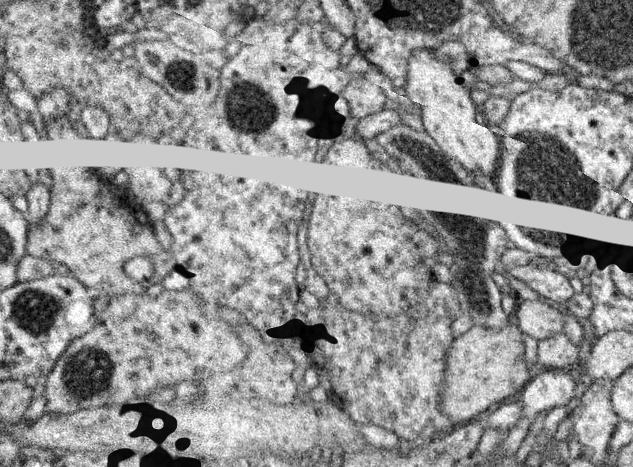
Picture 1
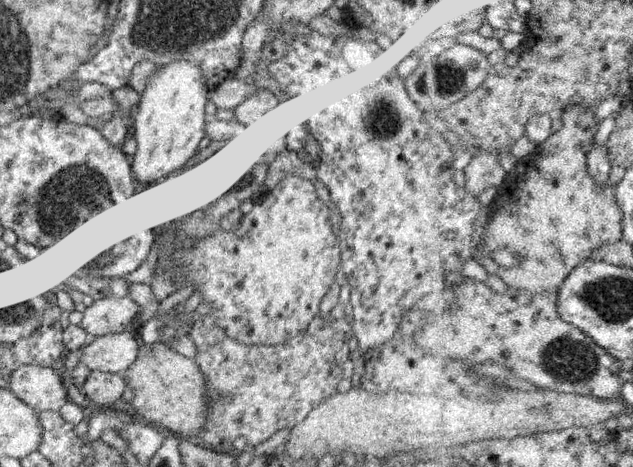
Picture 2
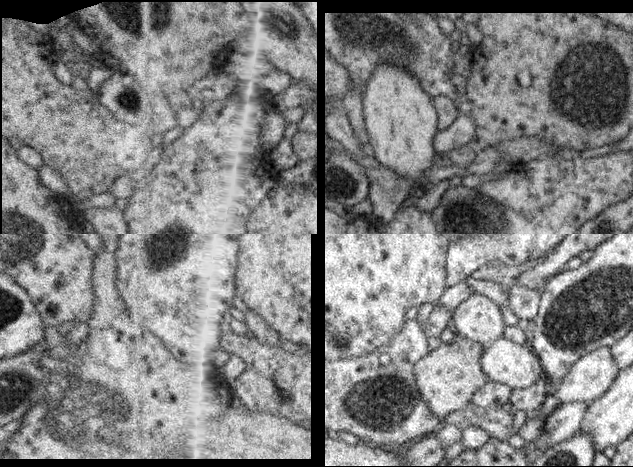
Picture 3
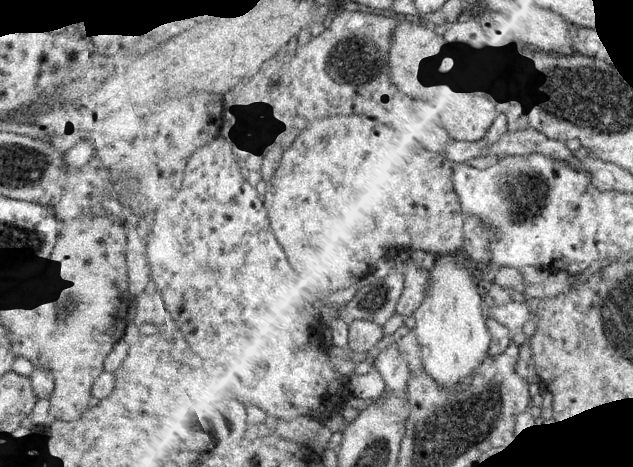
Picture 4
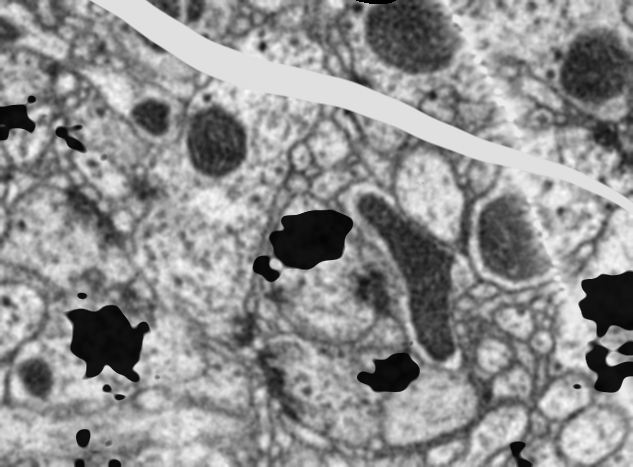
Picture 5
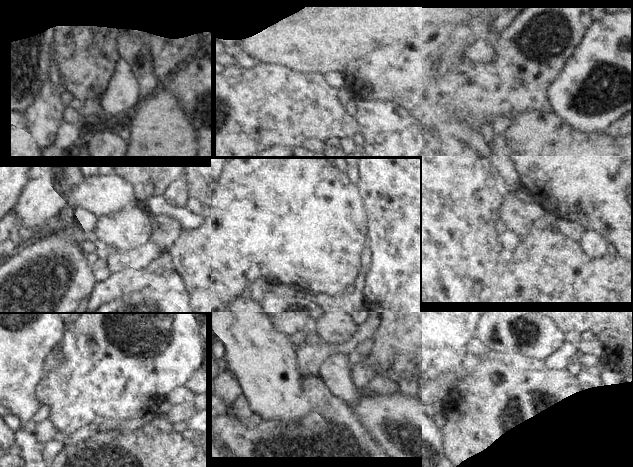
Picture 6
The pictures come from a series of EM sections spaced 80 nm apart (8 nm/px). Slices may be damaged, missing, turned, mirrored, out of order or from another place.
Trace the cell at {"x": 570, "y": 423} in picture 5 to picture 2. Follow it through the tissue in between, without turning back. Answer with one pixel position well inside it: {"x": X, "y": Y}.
{"x": 10, "y": 428}

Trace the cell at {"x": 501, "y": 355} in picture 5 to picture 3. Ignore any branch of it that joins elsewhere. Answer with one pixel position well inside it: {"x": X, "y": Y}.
{"x": 513, "y": 365}

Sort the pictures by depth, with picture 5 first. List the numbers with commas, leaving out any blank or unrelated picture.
5, 1, 2, 6, 4, 3

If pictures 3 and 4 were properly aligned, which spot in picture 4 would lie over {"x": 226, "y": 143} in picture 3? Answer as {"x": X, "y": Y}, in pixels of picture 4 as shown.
{"x": 286, "y": 370}

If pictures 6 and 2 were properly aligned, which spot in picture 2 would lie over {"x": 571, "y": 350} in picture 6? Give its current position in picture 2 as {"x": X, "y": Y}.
{"x": 489, "y": 45}

